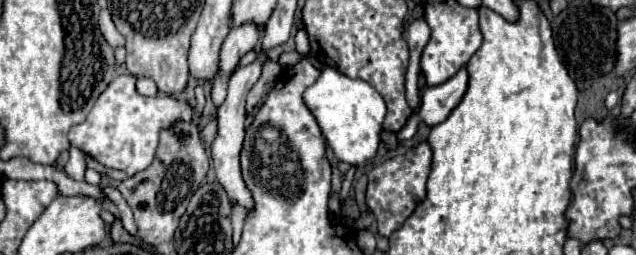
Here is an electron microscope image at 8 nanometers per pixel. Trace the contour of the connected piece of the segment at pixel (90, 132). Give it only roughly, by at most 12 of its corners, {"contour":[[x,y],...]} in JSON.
{"contour":[[120,74],[74,148],[134,176],[154,160],[160,128],[192,118],[170,96],[142,96]]}

